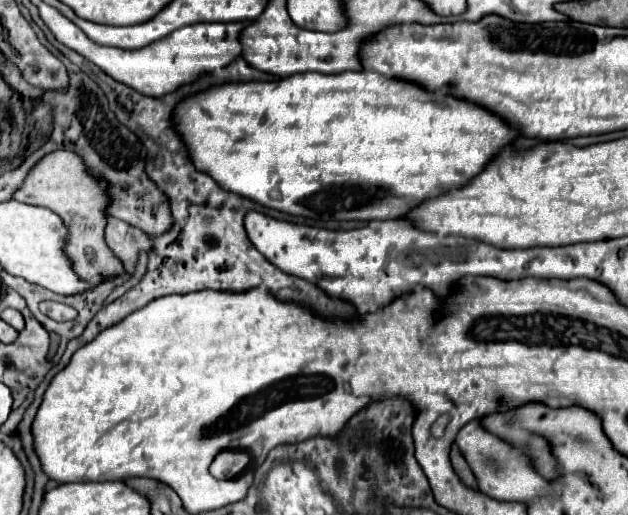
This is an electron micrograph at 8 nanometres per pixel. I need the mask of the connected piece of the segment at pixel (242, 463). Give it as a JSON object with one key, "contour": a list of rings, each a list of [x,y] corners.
{"contour":[[[221,451],[213,463],[209,465],[209,473],[217,479],[231,479],[243,473],[251,463],[251,455],[247,451]]]}

